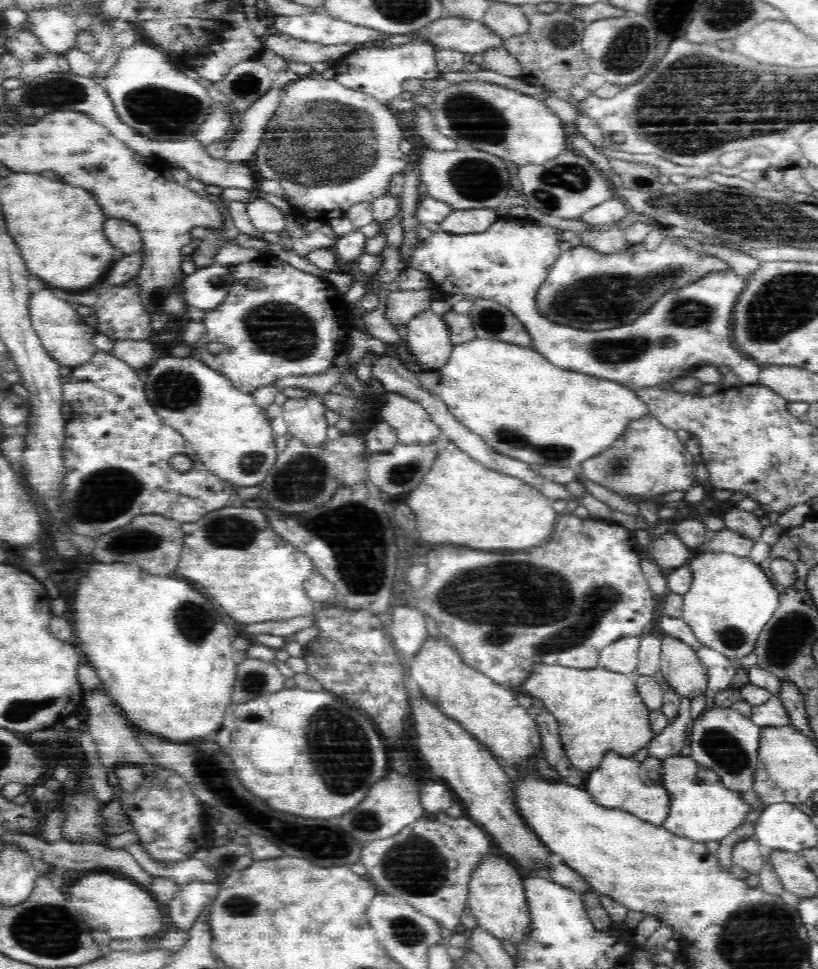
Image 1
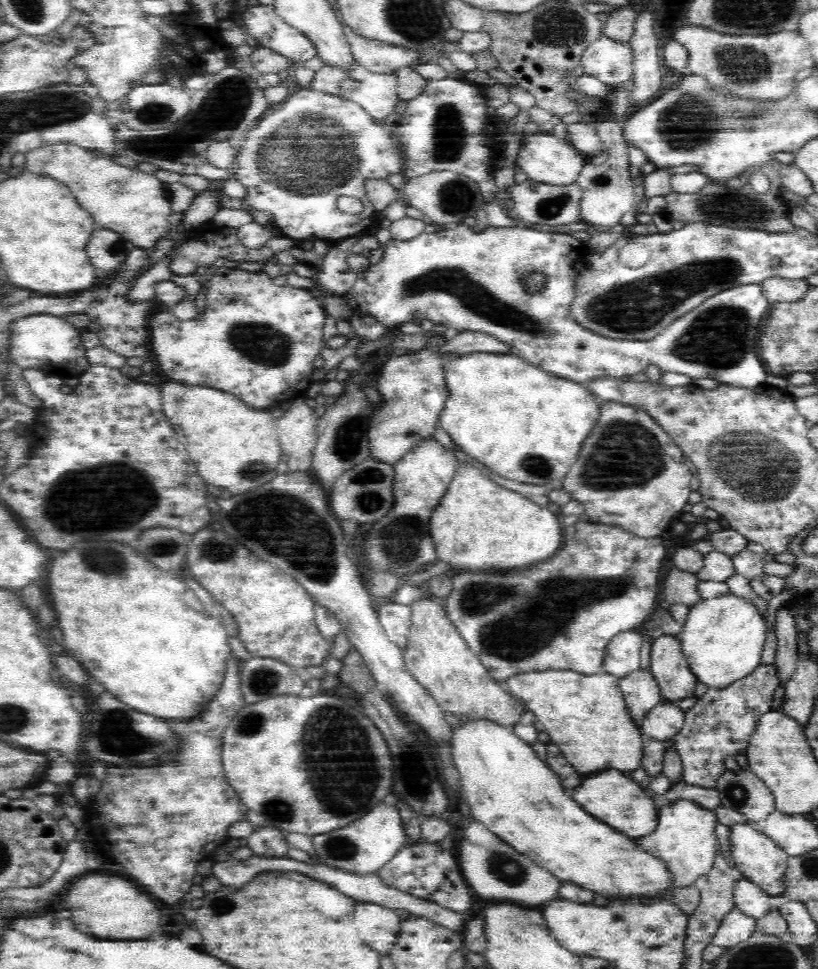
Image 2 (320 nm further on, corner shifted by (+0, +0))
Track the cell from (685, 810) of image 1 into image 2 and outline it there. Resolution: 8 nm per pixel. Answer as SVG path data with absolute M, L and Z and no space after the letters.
M678 800L666 808L660 808L658 826L654 832L642 836L637 840L639 846L643 846L650 854L661 858L674 875L674 885L678 888L694 886L701 875L708 873L714 864L716 850L720 848L716 836L714 836L714 824L716 814L698 808L690 800Z

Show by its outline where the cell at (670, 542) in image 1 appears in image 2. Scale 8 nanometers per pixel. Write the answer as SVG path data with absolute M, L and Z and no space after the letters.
M674 568L664 582L664 598L662 606L674 606L674 604L686 604L690 607L696 601L702 600L698 591L699 578L692 572Z

